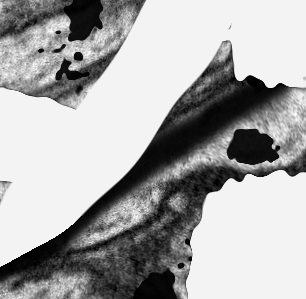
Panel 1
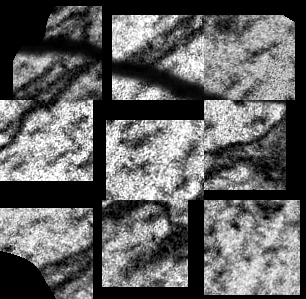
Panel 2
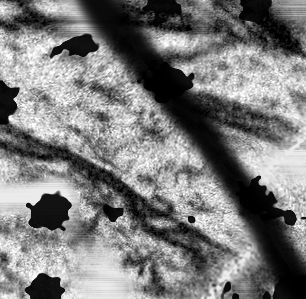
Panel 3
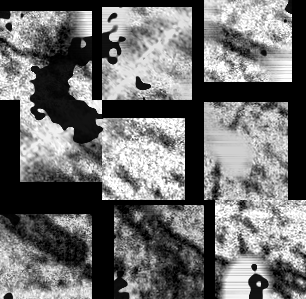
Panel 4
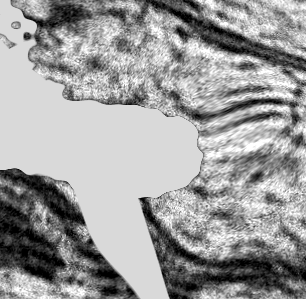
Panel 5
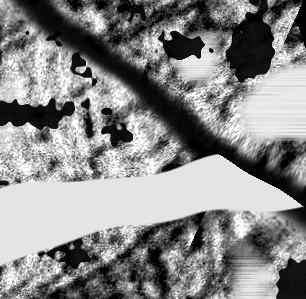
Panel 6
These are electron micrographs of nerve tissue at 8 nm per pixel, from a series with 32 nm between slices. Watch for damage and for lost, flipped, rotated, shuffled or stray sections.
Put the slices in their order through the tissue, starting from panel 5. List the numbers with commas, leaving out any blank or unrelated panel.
5, 1, 4, 6, 2, 3

